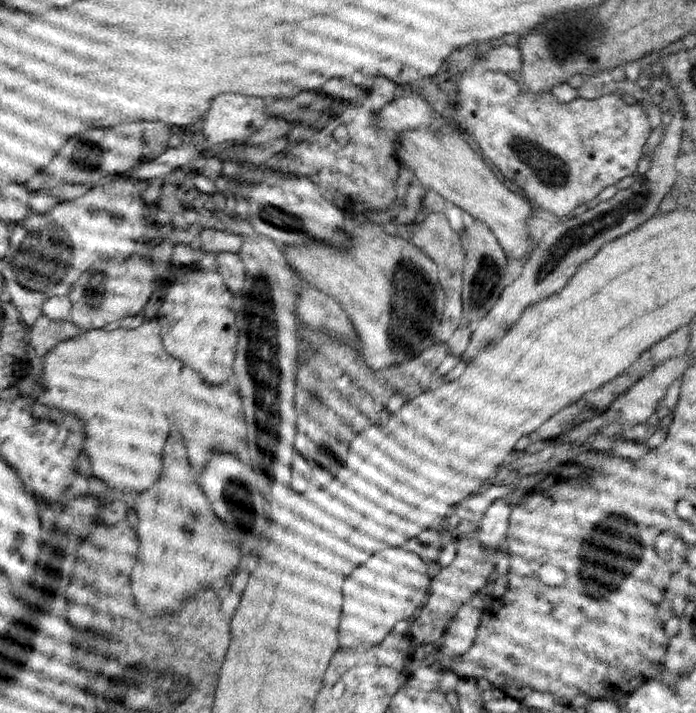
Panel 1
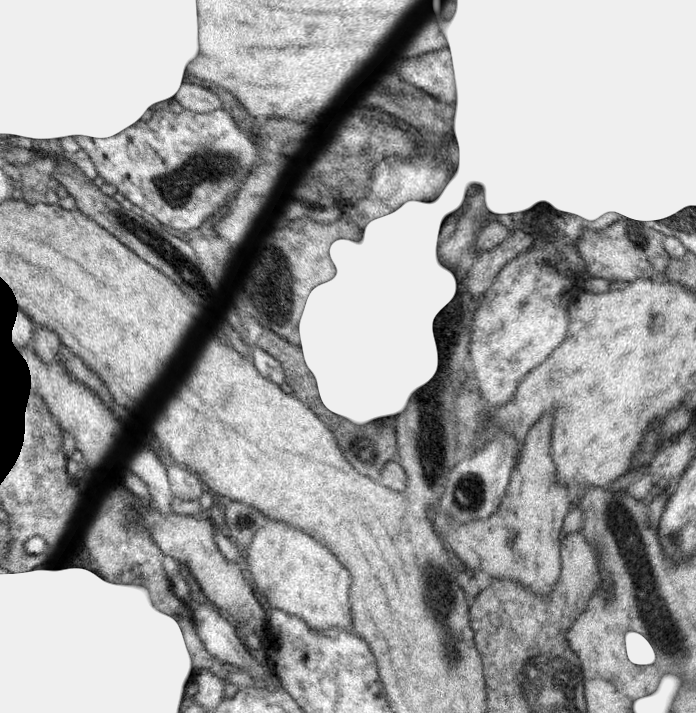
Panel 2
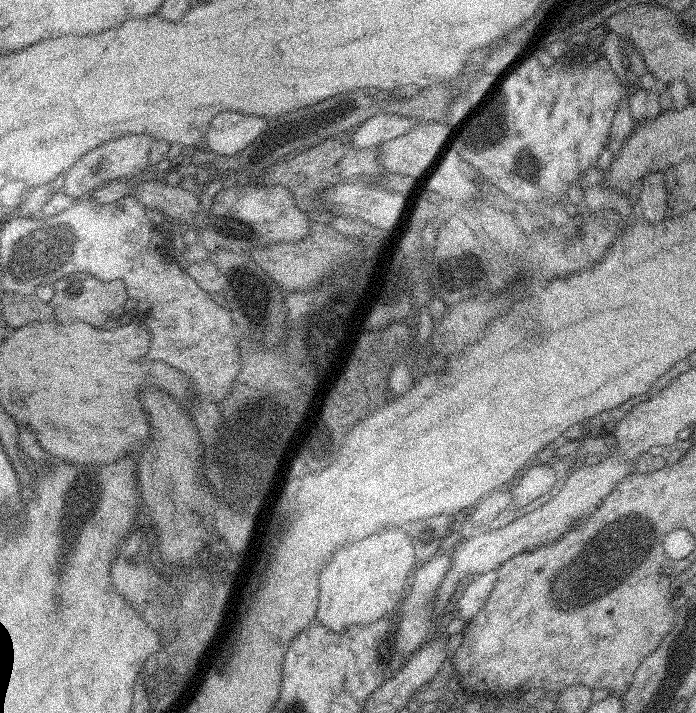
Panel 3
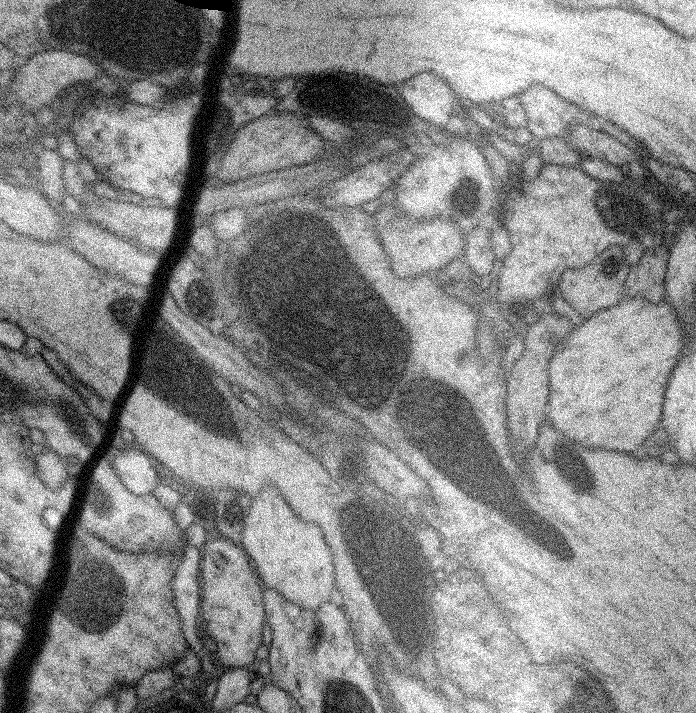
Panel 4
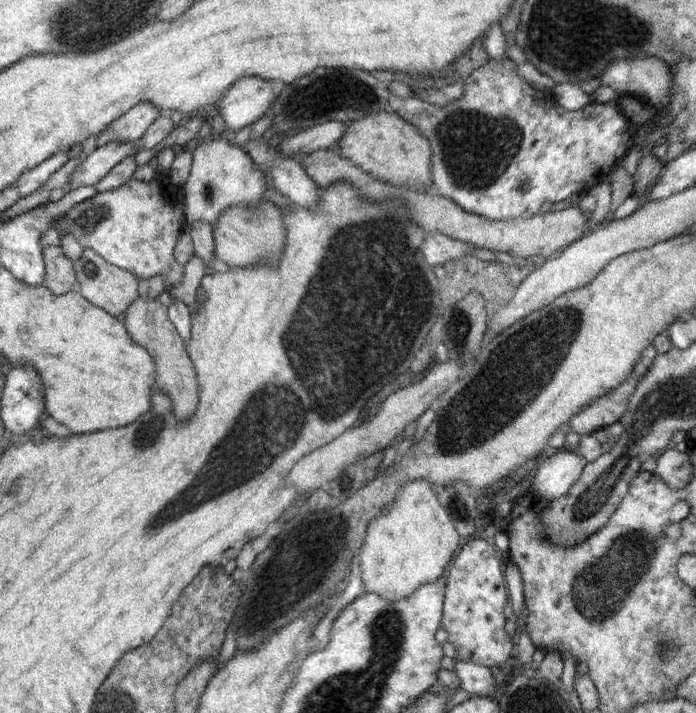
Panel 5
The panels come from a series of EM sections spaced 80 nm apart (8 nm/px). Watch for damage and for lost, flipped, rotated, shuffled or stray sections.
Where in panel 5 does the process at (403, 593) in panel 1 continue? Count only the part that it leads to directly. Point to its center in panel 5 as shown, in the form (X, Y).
(408, 546)

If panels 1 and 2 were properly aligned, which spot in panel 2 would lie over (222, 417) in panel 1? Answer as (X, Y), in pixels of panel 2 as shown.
(488, 429)

